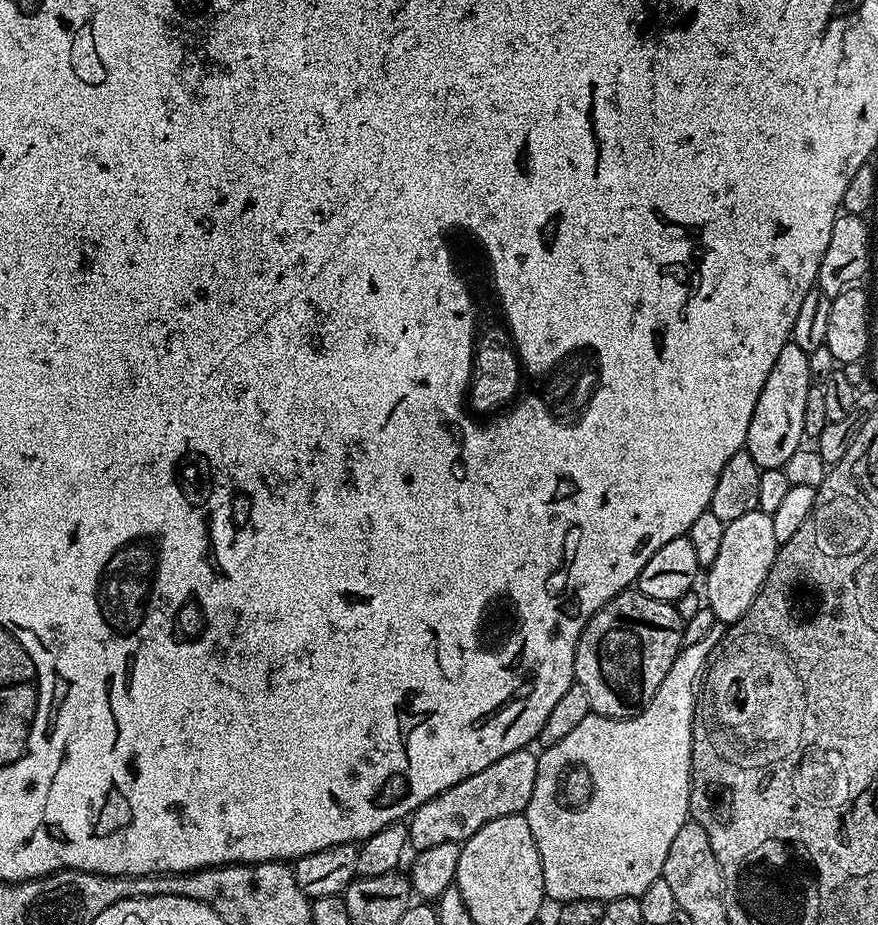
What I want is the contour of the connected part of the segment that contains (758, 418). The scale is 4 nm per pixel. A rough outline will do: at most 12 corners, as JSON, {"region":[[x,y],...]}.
{"region":[[782,346],[758,394],[746,451],[783,468],[805,439],[808,353]]}

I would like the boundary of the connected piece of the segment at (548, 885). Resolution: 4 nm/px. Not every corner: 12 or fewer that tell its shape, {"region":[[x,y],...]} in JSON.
{"region":[[685,644],[629,720],[537,755],[544,895],[639,898],[690,820]]}

